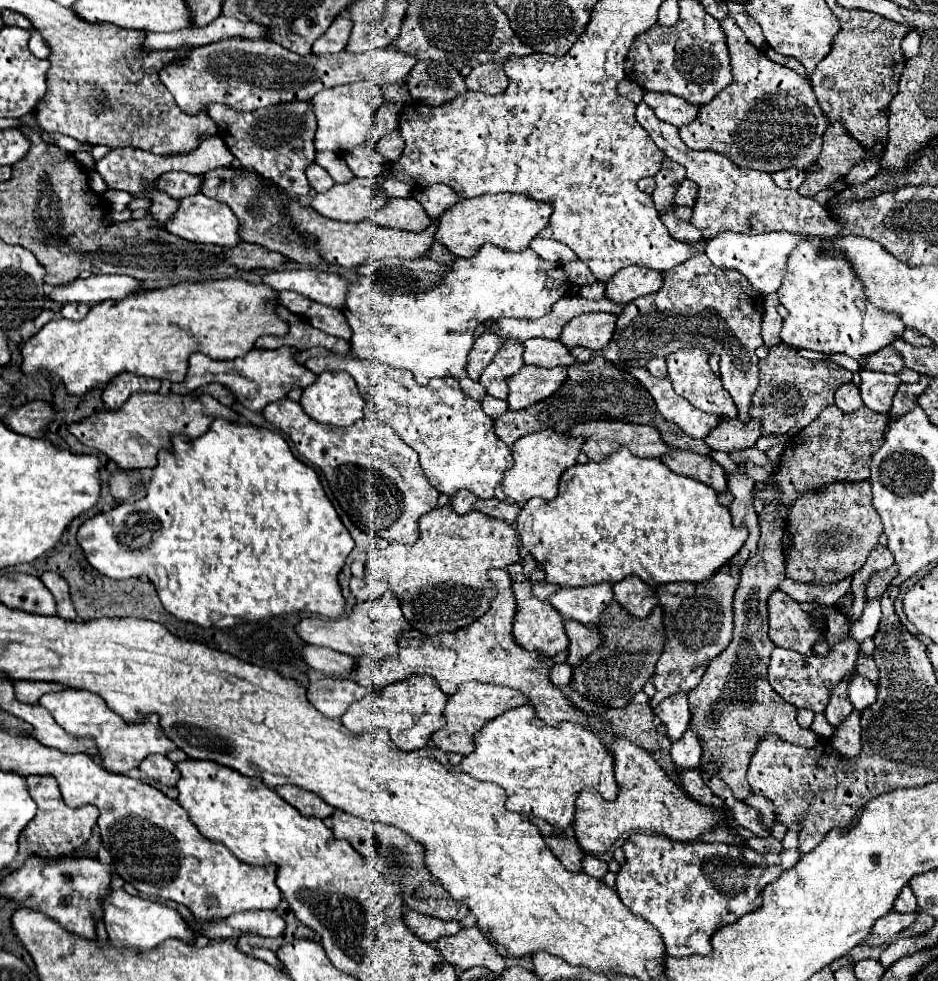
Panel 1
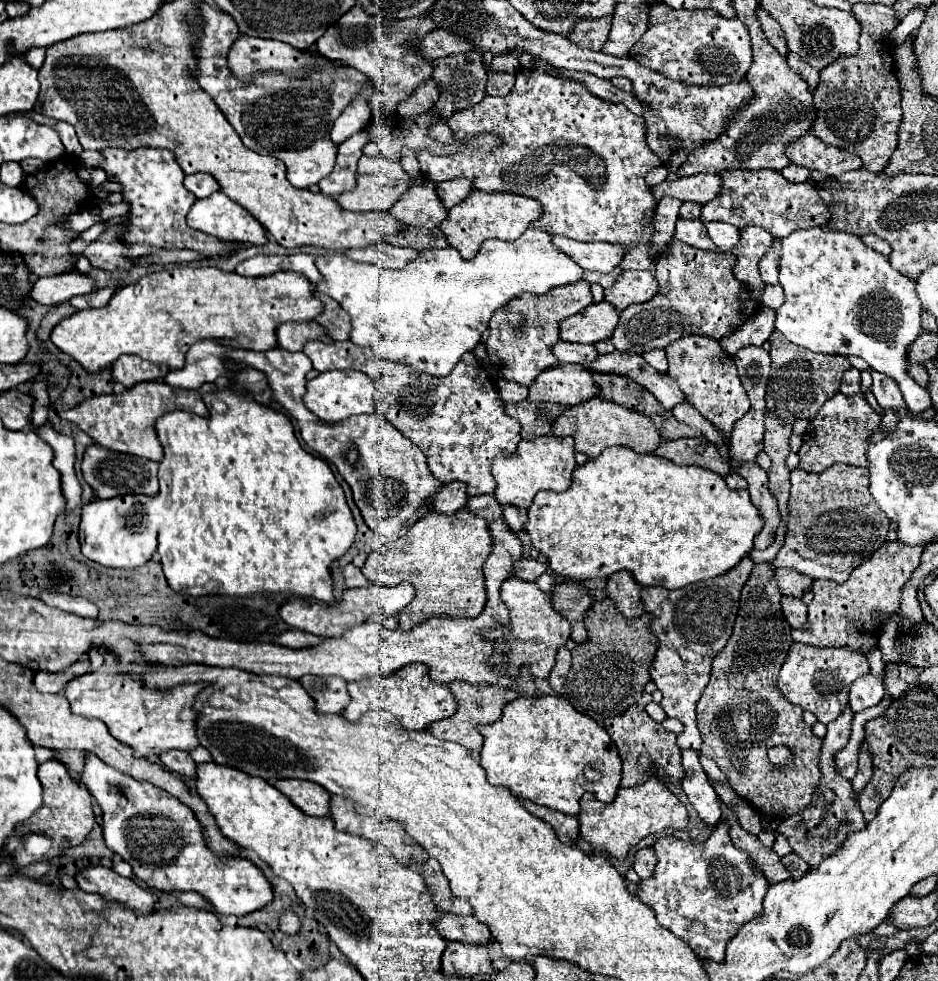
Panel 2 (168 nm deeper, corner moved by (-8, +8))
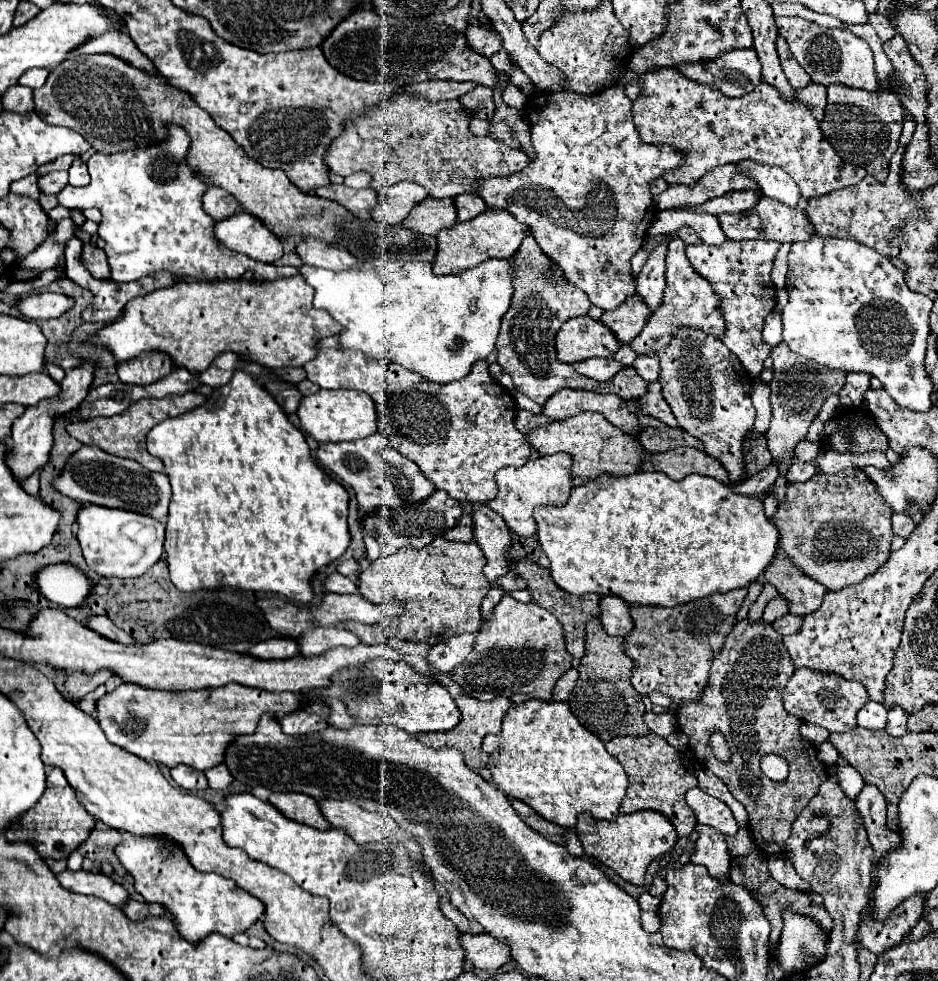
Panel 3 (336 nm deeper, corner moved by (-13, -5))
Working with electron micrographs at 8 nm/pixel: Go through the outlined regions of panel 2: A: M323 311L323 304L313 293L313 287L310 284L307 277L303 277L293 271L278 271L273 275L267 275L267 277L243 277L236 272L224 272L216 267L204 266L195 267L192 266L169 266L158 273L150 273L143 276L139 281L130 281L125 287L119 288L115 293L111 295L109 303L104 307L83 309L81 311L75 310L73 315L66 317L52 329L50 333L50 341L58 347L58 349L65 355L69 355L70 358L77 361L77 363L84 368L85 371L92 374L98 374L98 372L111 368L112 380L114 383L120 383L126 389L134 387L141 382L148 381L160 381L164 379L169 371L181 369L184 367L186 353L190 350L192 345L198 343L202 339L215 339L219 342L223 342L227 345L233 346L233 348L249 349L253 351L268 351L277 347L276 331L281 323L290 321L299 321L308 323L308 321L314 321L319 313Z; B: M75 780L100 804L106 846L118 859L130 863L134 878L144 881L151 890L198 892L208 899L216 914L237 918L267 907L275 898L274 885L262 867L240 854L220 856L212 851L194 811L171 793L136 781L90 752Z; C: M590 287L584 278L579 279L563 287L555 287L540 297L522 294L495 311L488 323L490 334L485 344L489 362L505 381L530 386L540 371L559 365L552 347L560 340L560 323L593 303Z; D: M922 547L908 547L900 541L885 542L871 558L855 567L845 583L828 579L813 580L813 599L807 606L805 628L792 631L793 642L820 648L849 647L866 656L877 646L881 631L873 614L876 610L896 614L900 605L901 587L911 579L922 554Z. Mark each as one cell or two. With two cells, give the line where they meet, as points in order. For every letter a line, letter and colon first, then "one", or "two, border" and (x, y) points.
A: two, border (111, 367), (122, 354), (131, 354), (149, 362), (167, 365), (171, 369)
B: one
C: one
D: one

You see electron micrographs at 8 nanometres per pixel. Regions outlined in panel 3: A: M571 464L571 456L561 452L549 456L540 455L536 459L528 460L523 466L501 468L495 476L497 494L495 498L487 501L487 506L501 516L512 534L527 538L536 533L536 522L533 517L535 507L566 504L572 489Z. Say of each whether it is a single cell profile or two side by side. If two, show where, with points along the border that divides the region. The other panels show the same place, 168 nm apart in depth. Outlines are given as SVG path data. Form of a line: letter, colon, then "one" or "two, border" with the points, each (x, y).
A: one

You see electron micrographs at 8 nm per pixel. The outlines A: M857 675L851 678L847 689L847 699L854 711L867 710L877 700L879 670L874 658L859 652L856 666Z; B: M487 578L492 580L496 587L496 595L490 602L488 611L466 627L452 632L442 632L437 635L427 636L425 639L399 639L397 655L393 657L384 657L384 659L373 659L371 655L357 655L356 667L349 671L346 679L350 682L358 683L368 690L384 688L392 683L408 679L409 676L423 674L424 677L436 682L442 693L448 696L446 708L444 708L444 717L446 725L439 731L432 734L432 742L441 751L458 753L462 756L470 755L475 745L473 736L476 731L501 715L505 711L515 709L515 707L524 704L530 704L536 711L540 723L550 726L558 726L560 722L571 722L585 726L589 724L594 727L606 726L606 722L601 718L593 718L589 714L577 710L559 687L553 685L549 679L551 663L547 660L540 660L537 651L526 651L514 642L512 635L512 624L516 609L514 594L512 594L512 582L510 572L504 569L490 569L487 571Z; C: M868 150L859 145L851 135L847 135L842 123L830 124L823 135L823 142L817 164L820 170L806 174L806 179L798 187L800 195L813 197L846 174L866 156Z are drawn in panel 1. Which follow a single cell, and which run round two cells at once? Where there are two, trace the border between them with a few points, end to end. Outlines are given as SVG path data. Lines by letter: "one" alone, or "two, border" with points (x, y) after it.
A: two, border (857, 674), (862, 674), (876, 688)
B: two, border (448, 696), (463, 682), (475, 680), (515, 688), (526, 697), (529, 703)
C: one

